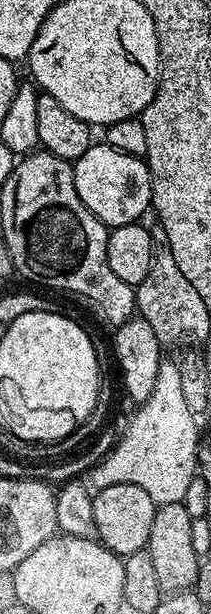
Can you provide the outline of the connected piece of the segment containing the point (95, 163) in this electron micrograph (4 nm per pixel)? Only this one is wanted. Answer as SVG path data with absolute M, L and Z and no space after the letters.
M93 143L86 151L86 155L82 155L76 160L72 170L74 171L74 187L78 187L78 195L82 199L82 203L86 203L88 210L103 225L112 229L117 229L123 225L135 225L143 218L140 216L144 212L146 214L149 212L152 204L152 176L148 170L148 163L145 158L126 155L106 143Z

